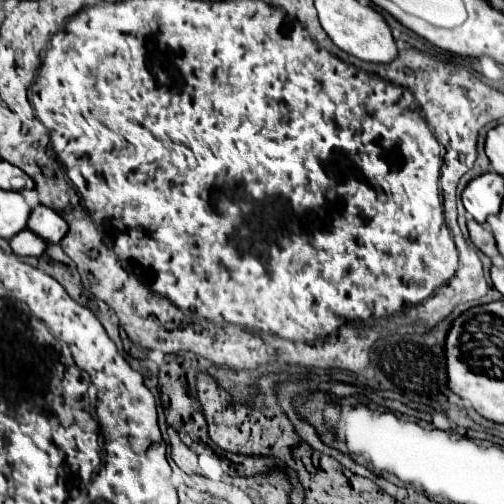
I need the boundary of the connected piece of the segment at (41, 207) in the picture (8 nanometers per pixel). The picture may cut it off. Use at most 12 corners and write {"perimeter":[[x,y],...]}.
{"perimeter":[[45,204],[33,208],[27,228],[51,244],[67,222]]}

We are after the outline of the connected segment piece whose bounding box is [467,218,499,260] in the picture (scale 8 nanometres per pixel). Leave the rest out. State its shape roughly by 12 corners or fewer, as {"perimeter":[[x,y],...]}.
{"perimeter":[[467,220],[469,238],[485,256],[497,258],[489,226]]}

